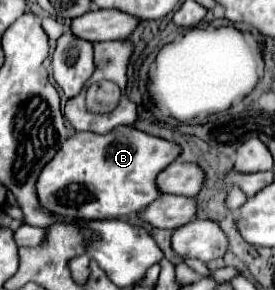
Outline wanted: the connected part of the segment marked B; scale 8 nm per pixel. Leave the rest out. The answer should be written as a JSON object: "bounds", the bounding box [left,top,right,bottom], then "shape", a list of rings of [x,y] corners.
{"bounds":[36,127,180,221],"shape":[[[116,127],[106,135],[76,133],[42,169],[36,185],[40,205],[64,219],[98,221],[138,213],[158,195],[156,175],[180,155],[176,143],[132,127]]]}

